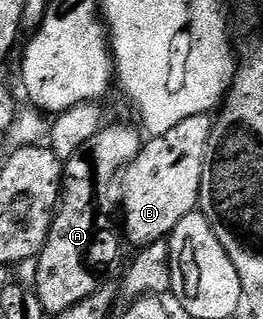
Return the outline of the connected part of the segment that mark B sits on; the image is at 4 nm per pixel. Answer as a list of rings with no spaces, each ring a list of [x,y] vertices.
[[[211,113],[190,116],[190,120],[182,120],[182,124],[170,128],[170,132],[157,138],[149,137],[141,145],[136,159],[128,163],[122,175],[122,234],[127,241],[129,238],[133,242],[133,247],[143,248],[155,242],[165,241],[178,224],[178,220],[182,220],[182,216],[197,213],[200,204],[204,145],[208,143],[213,121]]]

